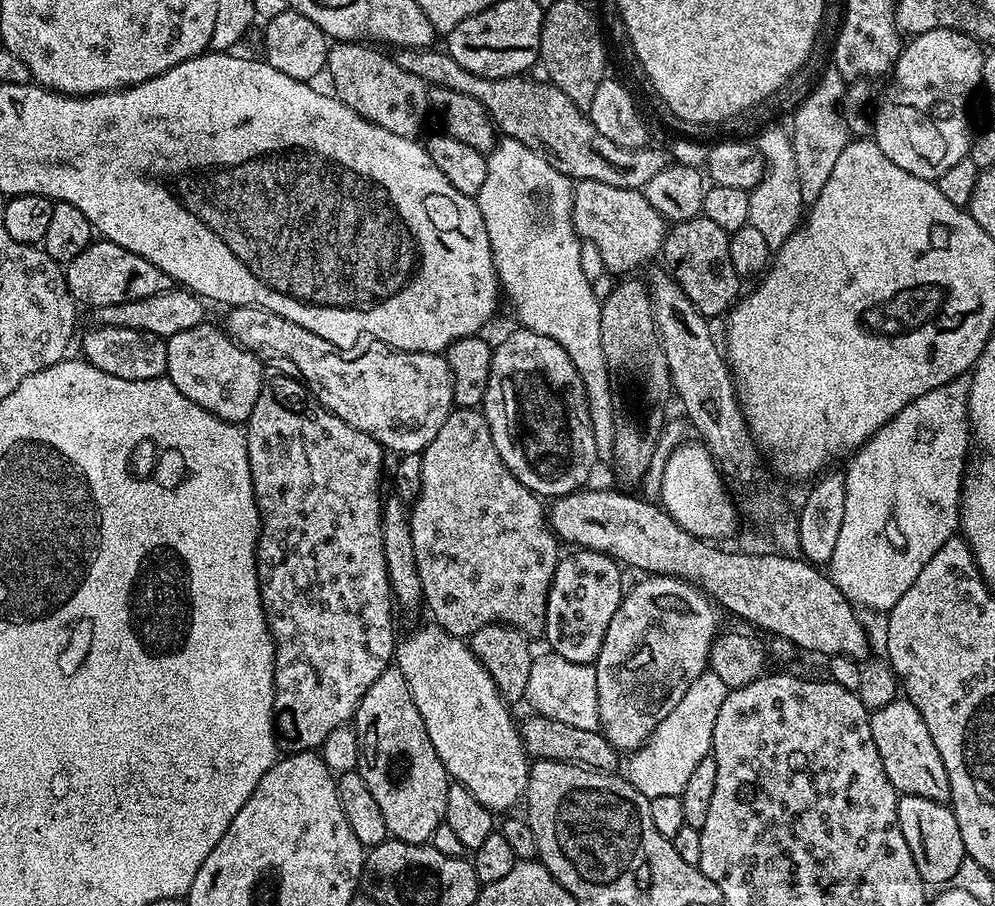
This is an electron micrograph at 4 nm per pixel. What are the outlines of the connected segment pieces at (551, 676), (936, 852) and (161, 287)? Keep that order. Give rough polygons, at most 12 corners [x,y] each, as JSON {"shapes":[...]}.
{"shapes":[[[544,650],[526,704],[538,716],[597,730],[596,670]],[[900,796],[898,826],[925,885],[965,854],[948,804]],[[97,239],[66,265],[77,305],[150,298],[174,281],[154,262]]]}

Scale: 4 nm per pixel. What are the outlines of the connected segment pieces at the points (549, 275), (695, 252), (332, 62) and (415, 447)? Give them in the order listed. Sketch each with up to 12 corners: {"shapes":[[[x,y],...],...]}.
{"shapes":[[[520,141],[475,202],[515,323],[592,376],[608,424],[602,300],[580,261],[573,181]],[[703,214],[673,223],[663,267],[709,318],[741,295],[729,233]],[[364,42],[328,49],[326,76],[350,110],[419,137],[429,85]],[[253,304],[229,338],[389,453],[454,410],[438,352],[335,348]]]}

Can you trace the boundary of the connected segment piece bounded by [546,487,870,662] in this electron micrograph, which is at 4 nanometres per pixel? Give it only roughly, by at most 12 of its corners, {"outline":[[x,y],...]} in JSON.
{"outline":[[553,499],[557,541],[677,576],[772,636],[863,662],[852,601],[790,554],[727,552],[659,503]]}

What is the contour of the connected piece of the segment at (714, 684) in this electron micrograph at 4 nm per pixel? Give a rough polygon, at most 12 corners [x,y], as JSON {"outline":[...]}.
{"outline":[[704,671],[627,757],[653,800],[679,797],[712,751],[726,682]]}

